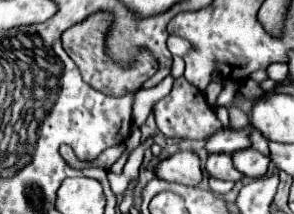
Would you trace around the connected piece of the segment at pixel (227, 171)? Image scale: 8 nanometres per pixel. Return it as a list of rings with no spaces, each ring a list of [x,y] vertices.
[[[218,153],[218,155],[208,155],[206,161],[206,171],[216,177],[216,179],[224,179],[224,181],[240,181],[244,175],[234,167],[232,163],[232,155],[230,153]]]

